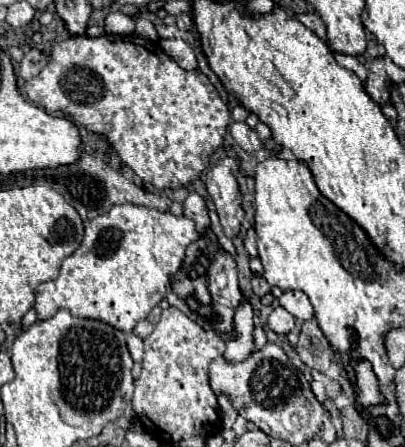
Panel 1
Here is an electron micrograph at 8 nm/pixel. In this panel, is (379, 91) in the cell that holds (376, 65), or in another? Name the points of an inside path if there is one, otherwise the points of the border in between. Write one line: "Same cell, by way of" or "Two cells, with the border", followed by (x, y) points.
Same cell, by way of (379, 78)

